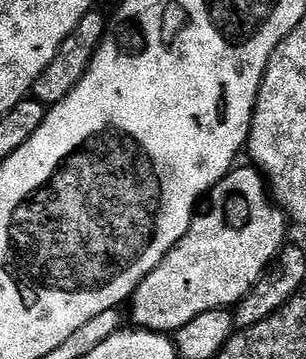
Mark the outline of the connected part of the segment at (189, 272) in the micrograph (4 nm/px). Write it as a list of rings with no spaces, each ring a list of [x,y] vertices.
[[[232,169],[227,177],[211,187],[205,198],[207,207],[203,214],[196,213],[192,217],[191,227],[183,238],[140,280],[129,299],[131,318],[136,322],[136,327],[150,332],[177,332],[205,312],[234,307],[252,293],[253,288],[258,287],[269,267],[276,261],[274,258],[278,256],[279,249],[287,238],[289,224],[286,215],[269,201],[265,179],[258,170],[239,169]]]

